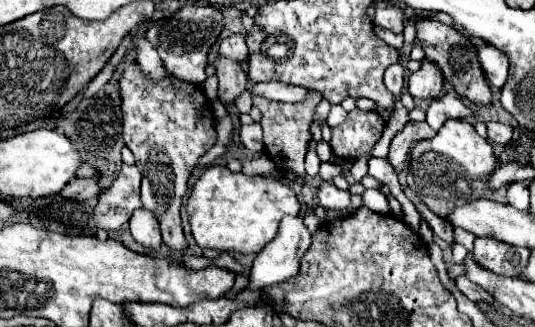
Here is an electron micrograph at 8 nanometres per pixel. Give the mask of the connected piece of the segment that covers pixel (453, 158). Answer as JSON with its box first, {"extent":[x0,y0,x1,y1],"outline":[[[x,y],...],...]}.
{"extent":[407,119,507,219],"outline":[[[449,119],[433,139],[419,141],[411,147],[407,185],[437,217],[447,219],[449,209],[455,209],[465,201],[475,201],[477,197],[487,197],[487,199],[507,203],[507,187],[489,189],[489,185],[485,185],[489,173],[493,173],[495,167],[497,167],[497,157],[489,141],[479,137],[471,123]]]}

